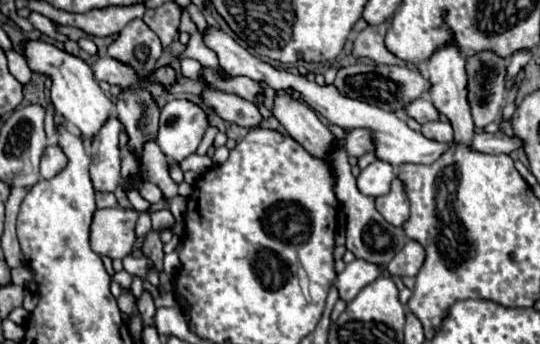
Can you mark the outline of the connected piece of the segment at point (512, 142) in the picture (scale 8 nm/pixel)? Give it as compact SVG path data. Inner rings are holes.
M478 133L474 137L474 147L482 153L506 153L506 155L510 155L514 149L524 147L524 141L516 135L508 137L504 133Z

